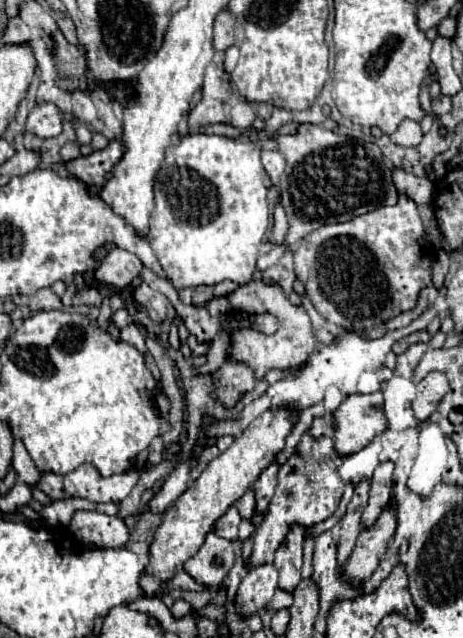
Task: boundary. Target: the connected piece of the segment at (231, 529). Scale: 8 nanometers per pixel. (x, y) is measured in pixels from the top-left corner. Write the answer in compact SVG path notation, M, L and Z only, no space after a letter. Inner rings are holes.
M230 506L228 512L214 524L214 532L218 536L234 542L234 540L238 540L238 526L240 526L240 522L242 522L242 516L238 514L236 506Z

